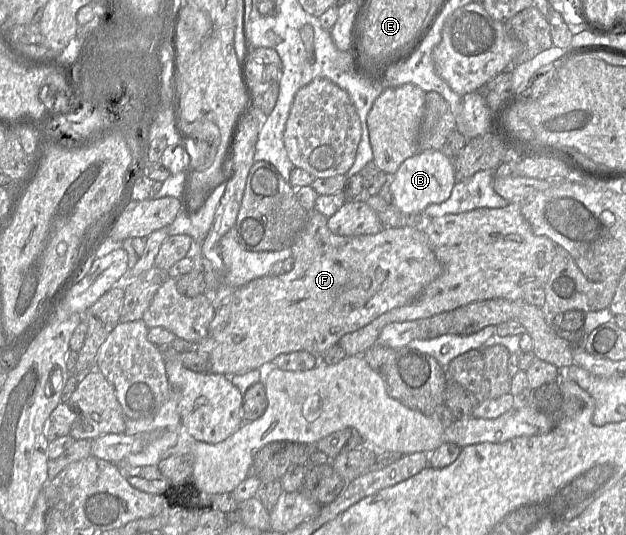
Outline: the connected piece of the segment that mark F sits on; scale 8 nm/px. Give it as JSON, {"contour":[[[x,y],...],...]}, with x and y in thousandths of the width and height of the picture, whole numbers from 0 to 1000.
{"contour":[[[506,394],[495,396],[492,413],[476,447],[465,460],[465,467],[470,482],[470,499],[463,508],[441,516],[425,514],[406,521],[375,540],[367,553],[355,561],[355,570],[345,578],[342,594],[334,607],[332,624],[329,632],[315,643],[313,654],[318,664],[331,667],[337,695],[358,699],[366,705],[391,699],[406,690],[423,690],[433,682],[438,669],[444,664],[471,656],[490,656],[502,662],[510,669],[511,677],[511,667],[516,660],[529,647],[538,643],[546,628],[585,609],[604,591],[628,576],[652,568],[708,507],[708,499],[698,484],[684,443],[673,424],[612,424],[601,437],[543,441],[527,432],[524,426],[524,407]]]}

